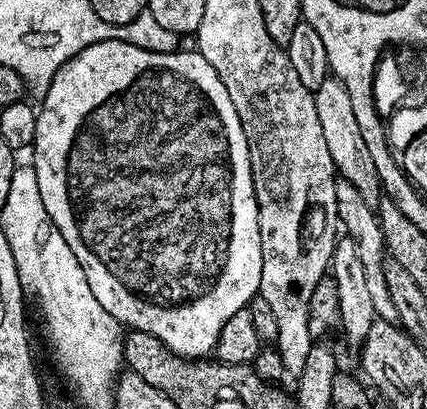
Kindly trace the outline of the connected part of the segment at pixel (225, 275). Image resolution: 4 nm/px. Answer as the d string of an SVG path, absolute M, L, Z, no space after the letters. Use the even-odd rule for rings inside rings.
M106 39L81 49L81 53L77 53L72 59L67 60L66 65L55 74L46 95L42 96L43 107L38 108L39 120L37 121L37 133L33 144L33 152L35 151L33 166L37 173L37 189L41 189L41 201L45 205L45 213L49 213L51 224L55 226L55 230L61 233L61 237L65 237L65 241L69 241L69 249L73 249L73 257L77 257L77 261L81 261L81 269L85 269L85 281L89 281L89 289L93 289L93 297L97 297L97 301L101 301L101 309L105 309L105 313L112 315L124 328L149 333L153 337L157 337L157 341L164 343L175 355L179 355L183 359L199 361L210 356L207 354L211 350L213 352L216 350L223 334L225 321L229 321L229 317L233 317L233 313L240 311L241 305L250 304L251 300L259 294L259 286L261 285L259 226L257 225L257 201L251 190L249 149L245 141L245 133L241 129L241 121L237 117L237 109L233 109L233 101L229 101L229 93L225 93L225 85L221 85L221 77L217 77L217 69L213 69L213 65L209 65L209 61L205 61L205 57L200 55L198 50L183 50L150 51L120 39Z

